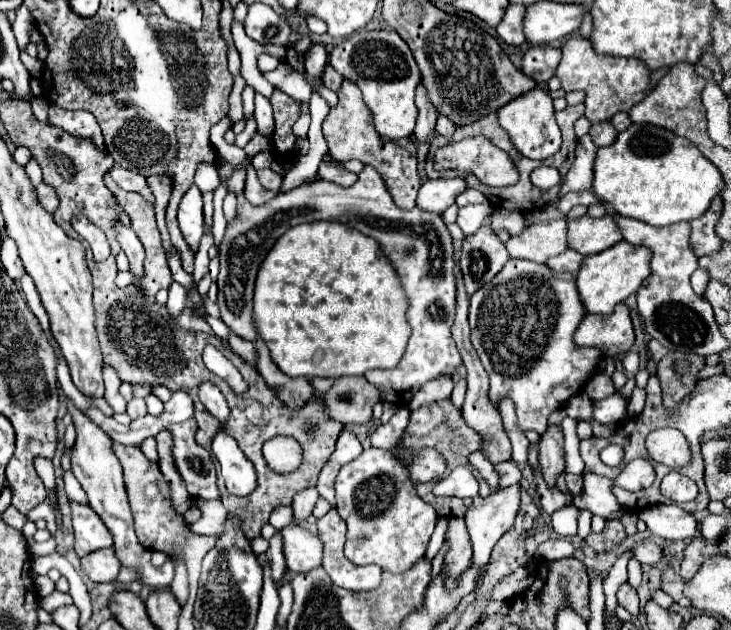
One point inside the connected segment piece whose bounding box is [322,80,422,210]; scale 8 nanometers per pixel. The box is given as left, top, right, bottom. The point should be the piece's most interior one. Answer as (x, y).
(348, 129)

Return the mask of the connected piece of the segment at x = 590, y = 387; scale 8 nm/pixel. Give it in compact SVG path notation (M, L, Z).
M594 374L594 376L586 382L584 390L586 390L586 394L590 396L592 402L602 400L602 398L606 398L606 396L610 396L610 394L616 392L614 386L612 386L612 378L606 376L606 374Z

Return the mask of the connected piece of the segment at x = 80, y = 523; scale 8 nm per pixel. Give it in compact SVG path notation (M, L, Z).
M72 502L72 522L74 522L74 534L76 534L76 554L80 558L98 548L112 546L110 532L106 530L98 514L94 514L92 508Z

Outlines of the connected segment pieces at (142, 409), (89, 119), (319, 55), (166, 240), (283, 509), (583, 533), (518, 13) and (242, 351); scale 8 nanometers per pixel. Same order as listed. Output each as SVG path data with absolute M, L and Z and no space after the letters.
M132 398L132 400L128 402L128 410L126 410L126 414L128 414L132 420L146 416L147 413L147 406L146 402L144 402L144 398Z
M52 104L50 106L50 124L62 126L72 136L88 138L94 144L98 144L100 150L104 150L104 140L102 140L100 126L98 126L96 118L90 112L84 112L84 110L68 112L68 110L62 110L62 108L58 108L58 106Z
M314 44L314 46L306 52L306 70L308 70L312 76L320 78L326 62L328 62L328 52L326 52L326 48L324 48L322 44Z
M162 174L162 176L150 176L146 178L152 194L154 194L154 212L156 212L156 222L158 222L158 230L162 234L162 248L168 254L172 250L172 240L170 234L166 230L166 222L164 222L164 214L166 214L166 206L170 200L170 192L172 192L172 178Z
M278 506L272 516L270 516L270 524L276 528L276 530L282 530L284 526L293 522L293 509L291 506Z
M582 510L582 512L580 512L580 516L578 516L578 536L580 536L582 540L586 540L586 536L588 536L588 534L592 534L590 520L592 520L592 512Z
M510 4L506 8L504 18L500 20L500 24L496 26L496 32L500 36L500 40L504 40L510 46L520 46L526 38L522 32L522 18L524 18L524 6L518 4Z
M230 334L228 344L230 344L230 348L232 348L248 366L256 368L256 358L258 358L258 354L256 354L254 342L242 342L242 338L234 338L234 336Z

